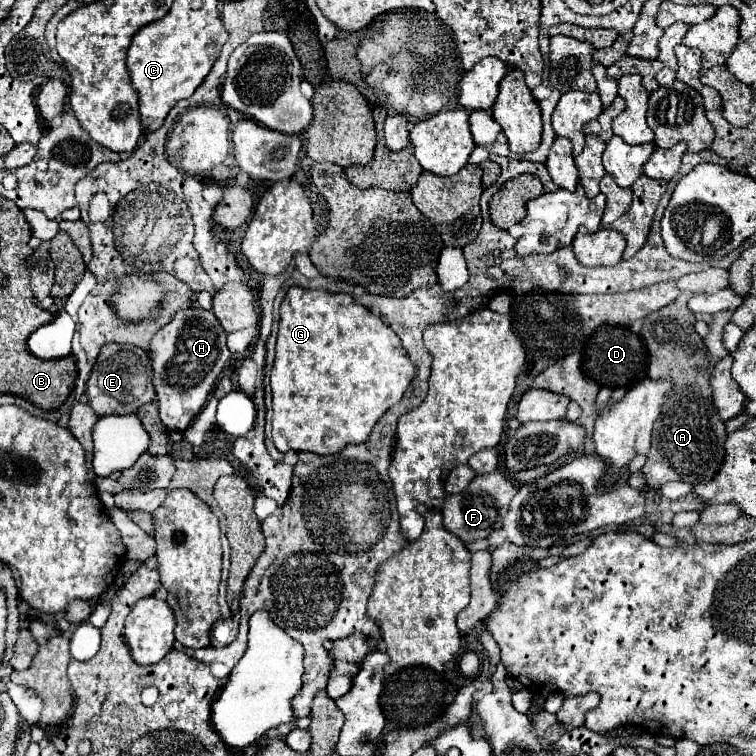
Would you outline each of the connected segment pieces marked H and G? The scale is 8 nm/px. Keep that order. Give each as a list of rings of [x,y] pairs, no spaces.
[[[203,308],[179,310],[175,318],[153,336],[151,362],[153,362],[153,384],[157,392],[157,406],[163,424],[169,430],[183,432],[205,406],[217,378],[231,358],[225,344],[225,330],[215,320],[213,312]]]
[[[289,288],[281,302],[281,322],[277,354],[271,370],[273,390],[273,442],[279,452],[307,450],[315,454],[337,454],[347,444],[365,442],[375,422],[395,406],[411,380],[417,366],[401,346],[397,334],[371,310],[355,304],[349,294],[331,294],[327,290]]]

